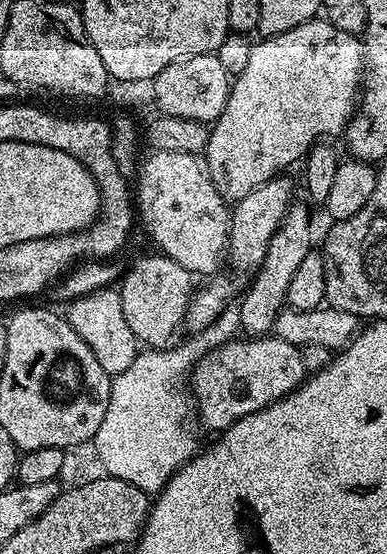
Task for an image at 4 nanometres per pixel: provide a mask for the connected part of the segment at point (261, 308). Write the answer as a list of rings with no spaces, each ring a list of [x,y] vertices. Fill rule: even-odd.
[[[296,201],[289,206],[279,229],[274,233],[274,237],[270,237],[270,249],[266,249],[266,257],[251,276],[253,279],[248,292],[239,296],[240,330],[245,336],[263,337],[272,331],[278,313],[283,311],[287,304],[294,272],[299,269],[307,255],[313,254],[312,219],[308,216],[309,204],[304,203]]]

